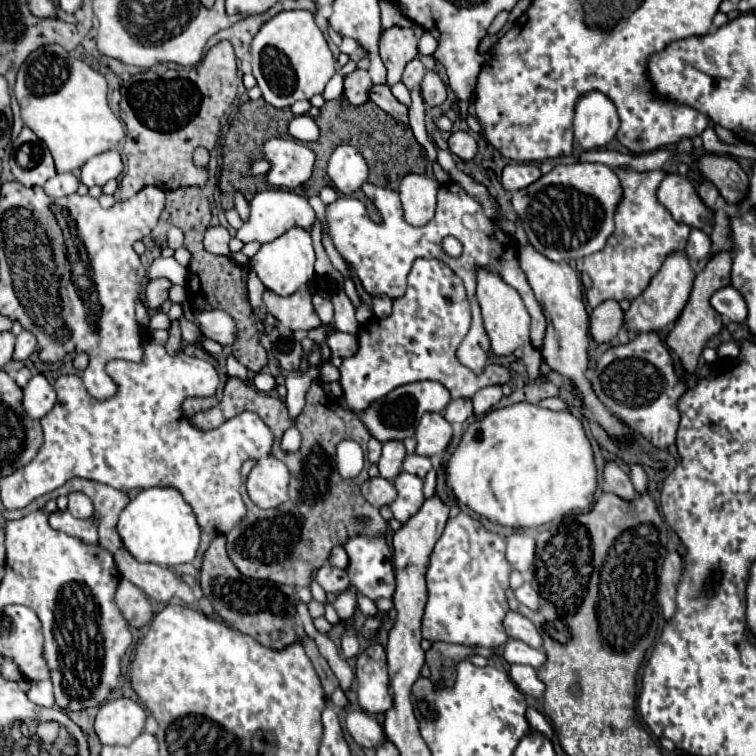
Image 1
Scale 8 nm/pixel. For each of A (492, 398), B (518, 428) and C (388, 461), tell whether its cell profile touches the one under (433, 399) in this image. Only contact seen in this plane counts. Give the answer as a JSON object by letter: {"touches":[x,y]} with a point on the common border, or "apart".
{"A":"apart","B":"apart","C":{"touches":[392,439]}}

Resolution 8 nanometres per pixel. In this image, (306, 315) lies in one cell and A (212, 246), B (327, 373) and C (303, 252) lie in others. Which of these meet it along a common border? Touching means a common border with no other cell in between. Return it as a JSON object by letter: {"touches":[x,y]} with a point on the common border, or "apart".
{"A":"apart","B":"apart","C":{"touches":[284,295]}}

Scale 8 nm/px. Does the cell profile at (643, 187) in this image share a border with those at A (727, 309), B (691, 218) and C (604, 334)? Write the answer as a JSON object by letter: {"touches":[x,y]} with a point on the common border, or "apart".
{"A":"apart","B":{"touches":[666,208]},"C":{"touches":[603,301]}}

